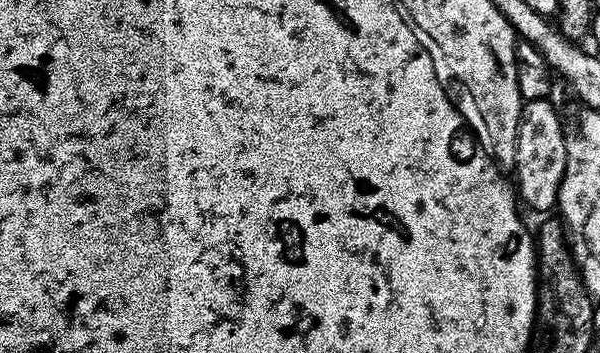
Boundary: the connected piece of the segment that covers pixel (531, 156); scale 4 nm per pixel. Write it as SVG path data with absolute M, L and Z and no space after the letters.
M552 99L527 100L521 109L521 125L517 131L517 162L515 188L522 205L534 208L541 214L556 209L559 186L567 166L567 131L561 125L561 116L553 109Z

